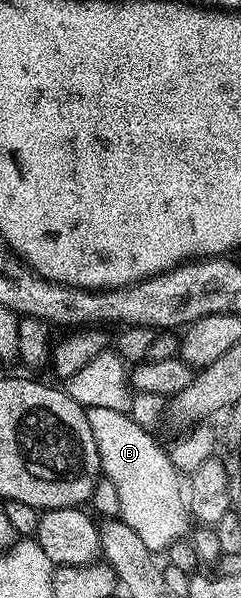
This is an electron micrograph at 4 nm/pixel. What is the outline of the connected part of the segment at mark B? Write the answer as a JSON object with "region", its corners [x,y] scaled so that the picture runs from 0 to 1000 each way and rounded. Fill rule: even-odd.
{"region":[[[444,681],[357,686],[357,701],[402,744],[415,786],[485,818],[498,870],[552,883],[610,918],[664,925],[710,900],[755,891],[776,870],[768,831],[747,821],[751,798],[705,759],[643,737],[635,724],[577,712],[539,692]]]}

